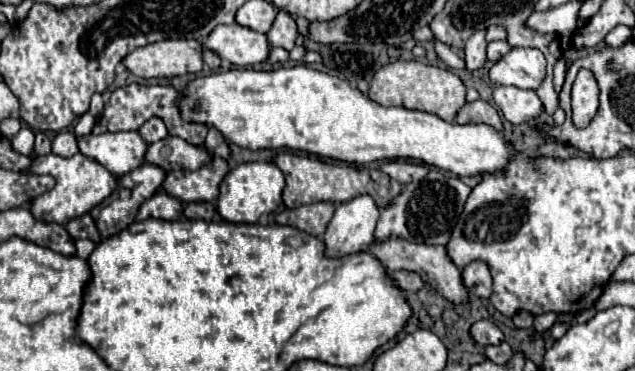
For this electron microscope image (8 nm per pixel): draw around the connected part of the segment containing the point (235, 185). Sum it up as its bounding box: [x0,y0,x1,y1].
[216,162,284,222]

